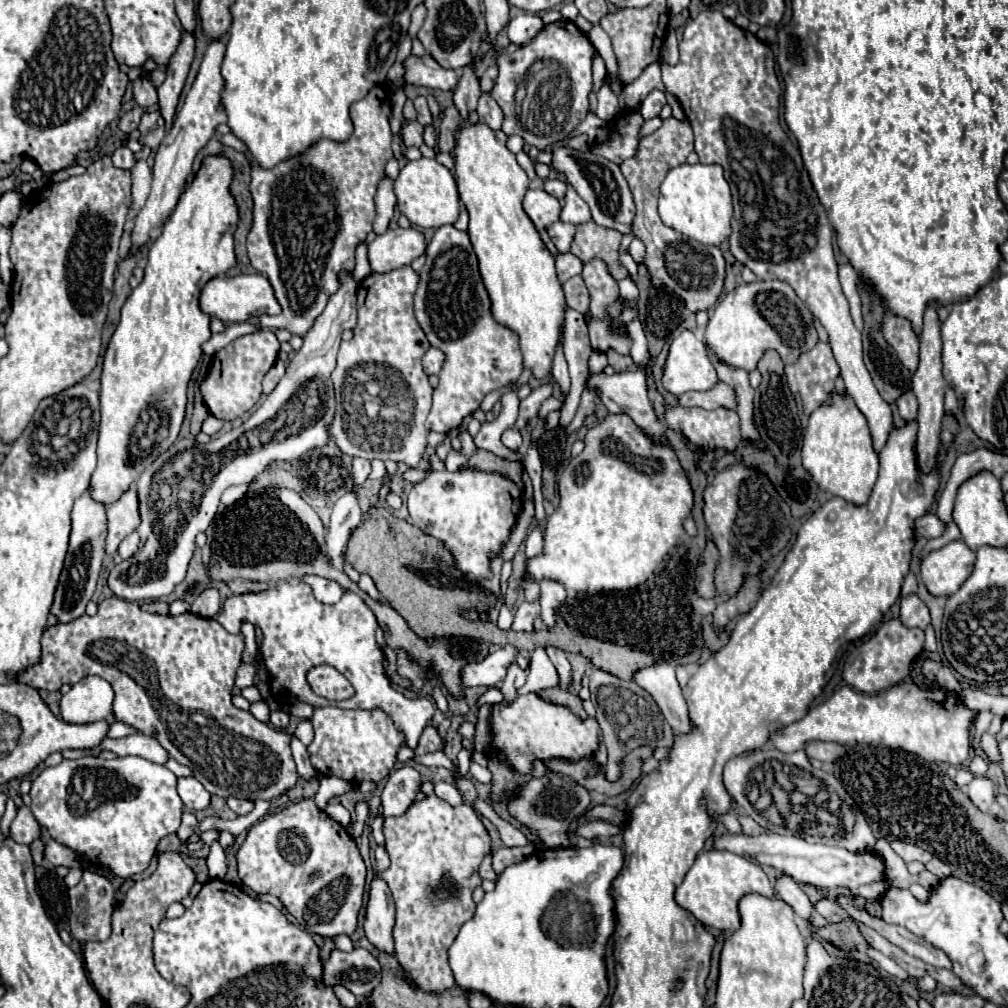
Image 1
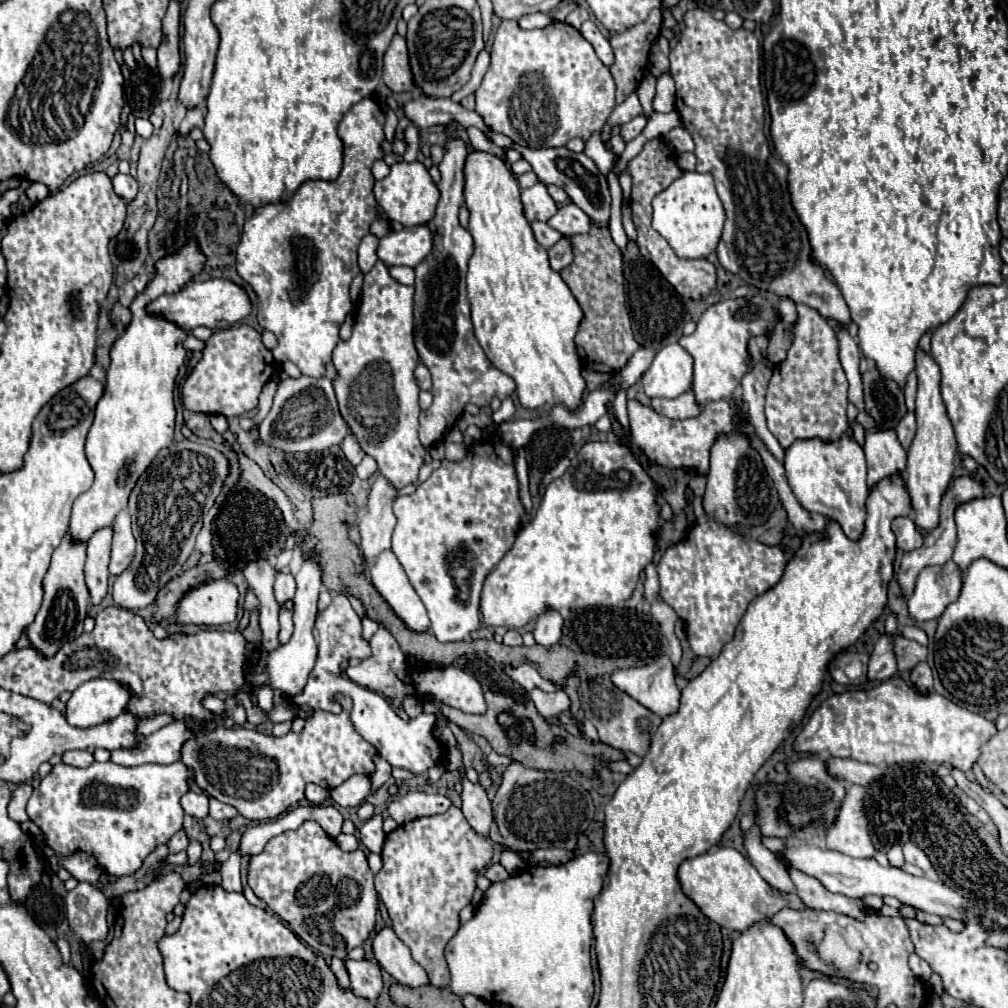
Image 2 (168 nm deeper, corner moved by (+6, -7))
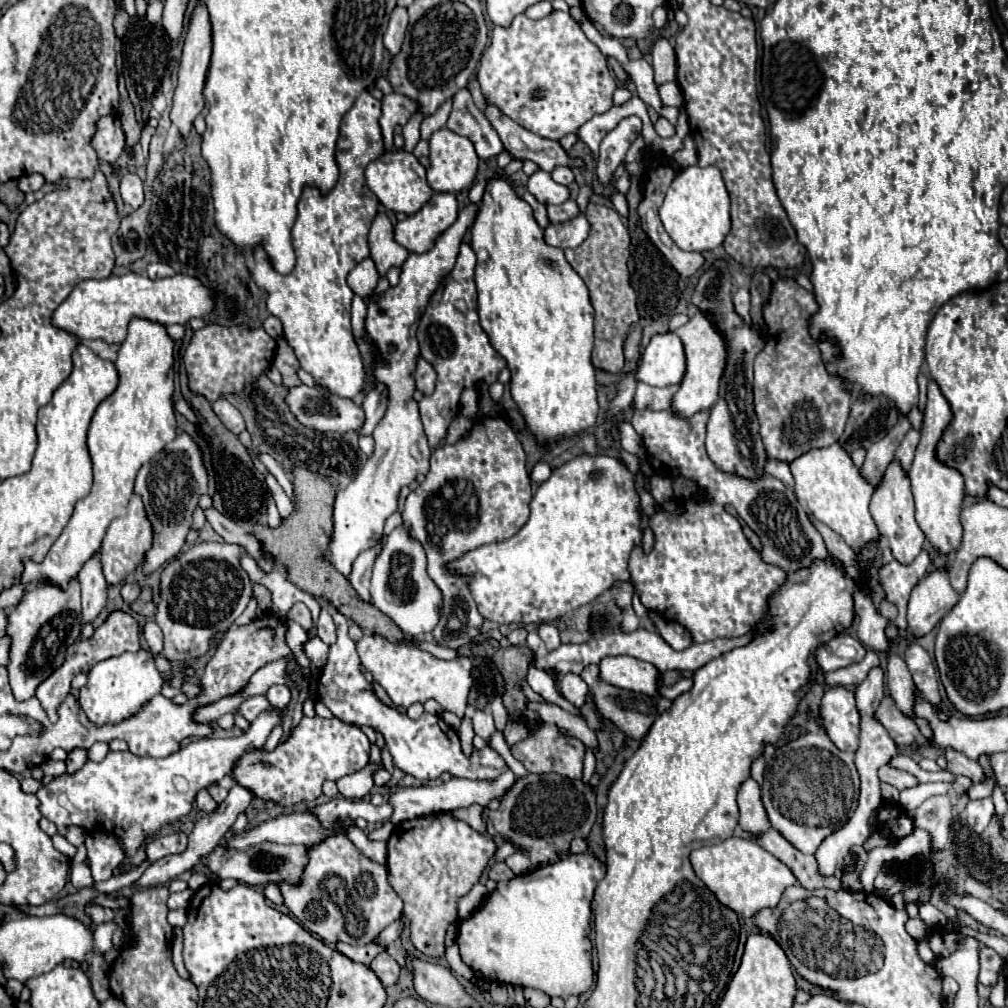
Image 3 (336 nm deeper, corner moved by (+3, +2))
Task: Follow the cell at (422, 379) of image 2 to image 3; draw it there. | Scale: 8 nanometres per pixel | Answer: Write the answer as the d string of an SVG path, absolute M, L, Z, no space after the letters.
M417 357L417 367L413 371L413 379L415 379L415 389L421 391L423 395L431 395L435 389L435 379L437 373L433 369L433 365L429 365L423 357Z

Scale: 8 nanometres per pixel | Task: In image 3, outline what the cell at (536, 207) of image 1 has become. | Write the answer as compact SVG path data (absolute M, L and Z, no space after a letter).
M541 169L529 177L527 191L535 195L535 199L541 201L543 205L559 205L569 199L569 187L555 183L551 175Z

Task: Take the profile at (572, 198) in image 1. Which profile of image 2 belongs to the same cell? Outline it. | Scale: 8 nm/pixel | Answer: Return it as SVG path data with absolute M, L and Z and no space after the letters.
M560 206L548 224L566 238L574 234L586 234L590 230L590 220L578 206Z

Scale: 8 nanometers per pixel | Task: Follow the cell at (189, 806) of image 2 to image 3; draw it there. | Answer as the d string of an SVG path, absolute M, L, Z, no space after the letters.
M201 789L199 793L197 793L197 807L199 807L199 811L203 811L203 813L213 813L215 809L217 809L217 803L215 803L215 799L207 793L207 789Z

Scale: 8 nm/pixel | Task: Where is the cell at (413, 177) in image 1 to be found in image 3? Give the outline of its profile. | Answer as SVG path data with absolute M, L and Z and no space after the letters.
M405 149L399 151L387 151L381 157L377 157L375 161L371 161L365 169L365 179L367 179L367 187L379 197L379 201L385 205L385 209L389 211L403 211L407 215L417 213L433 195L431 187L427 185L425 179L425 167L417 161L417 157Z

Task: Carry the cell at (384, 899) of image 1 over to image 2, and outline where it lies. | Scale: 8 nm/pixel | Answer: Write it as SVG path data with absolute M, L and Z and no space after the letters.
M384 926L376 932L372 940L372 950L378 964L398 982L408 986L424 986L428 984L426 972L414 962L408 946L400 942L390 926Z

